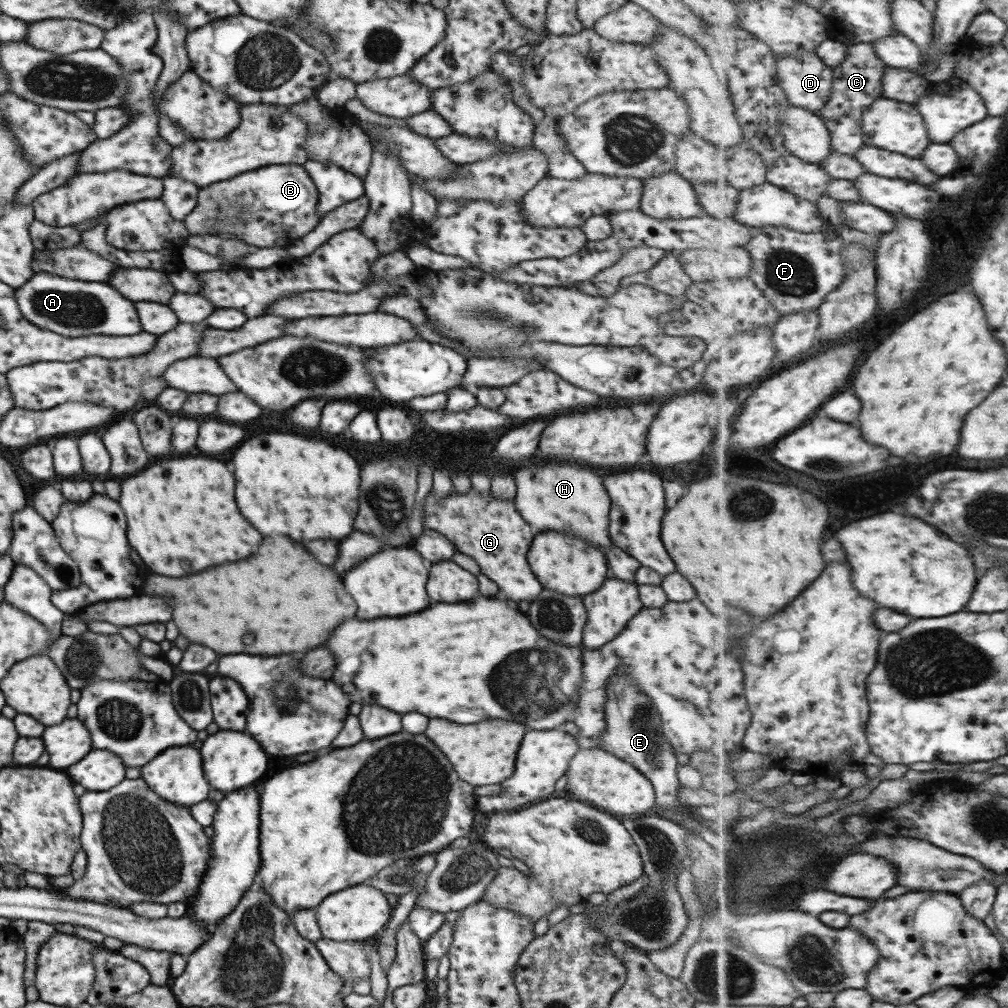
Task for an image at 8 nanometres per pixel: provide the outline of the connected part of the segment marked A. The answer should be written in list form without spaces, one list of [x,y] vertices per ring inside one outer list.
[[[32,274],[29,280],[14,289],[13,296],[25,320],[64,337],[89,334],[131,336],[141,332],[133,304],[103,282],[83,282],[55,274]]]

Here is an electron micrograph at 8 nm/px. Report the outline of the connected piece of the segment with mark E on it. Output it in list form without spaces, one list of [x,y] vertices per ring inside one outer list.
[[[621,673],[609,678],[605,691],[605,730],[600,734],[598,748],[636,767],[649,780],[654,792],[654,806],[662,809],[674,806],[676,810],[685,810],[676,799],[679,783],[675,755],[662,736],[659,718],[654,706],[650,705],[650,698],[637,690],[637,684],[631,678],[621,676]]]

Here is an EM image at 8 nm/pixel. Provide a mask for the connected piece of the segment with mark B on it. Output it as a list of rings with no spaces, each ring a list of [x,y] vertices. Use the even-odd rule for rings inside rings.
[[[297,164],[269,165],[249,174],[237,174],[237,178],[229,178],[227,182],[199,188],[196,196],[197,204],[183,222],[191,234],[211,234],[220,217],[223,222],[220,230],[235,234],[253,249],[280,243],[279,236],[272,230],[273,224],[282,226],[279,232],[295,230],[297,236],[303,236],[313,230],[321,218],[316,212],[318,194],[315,186],[302,165]]]

